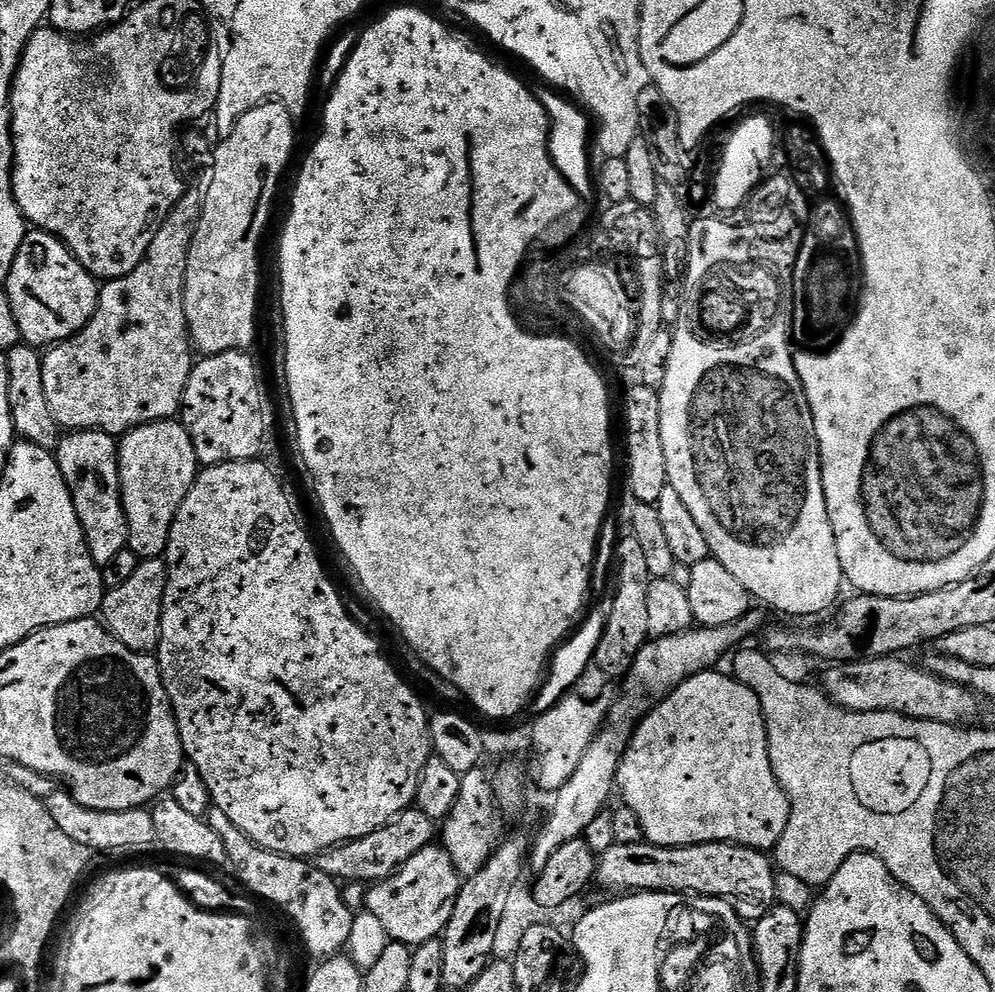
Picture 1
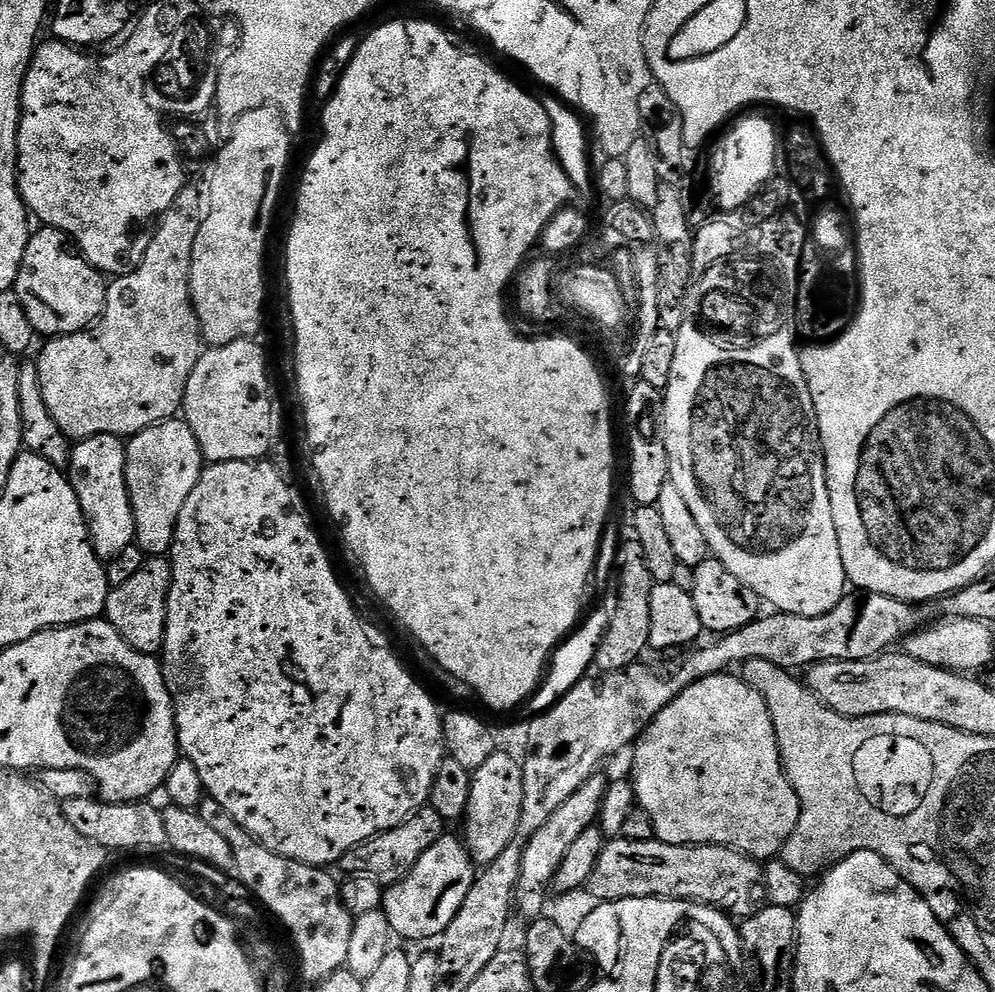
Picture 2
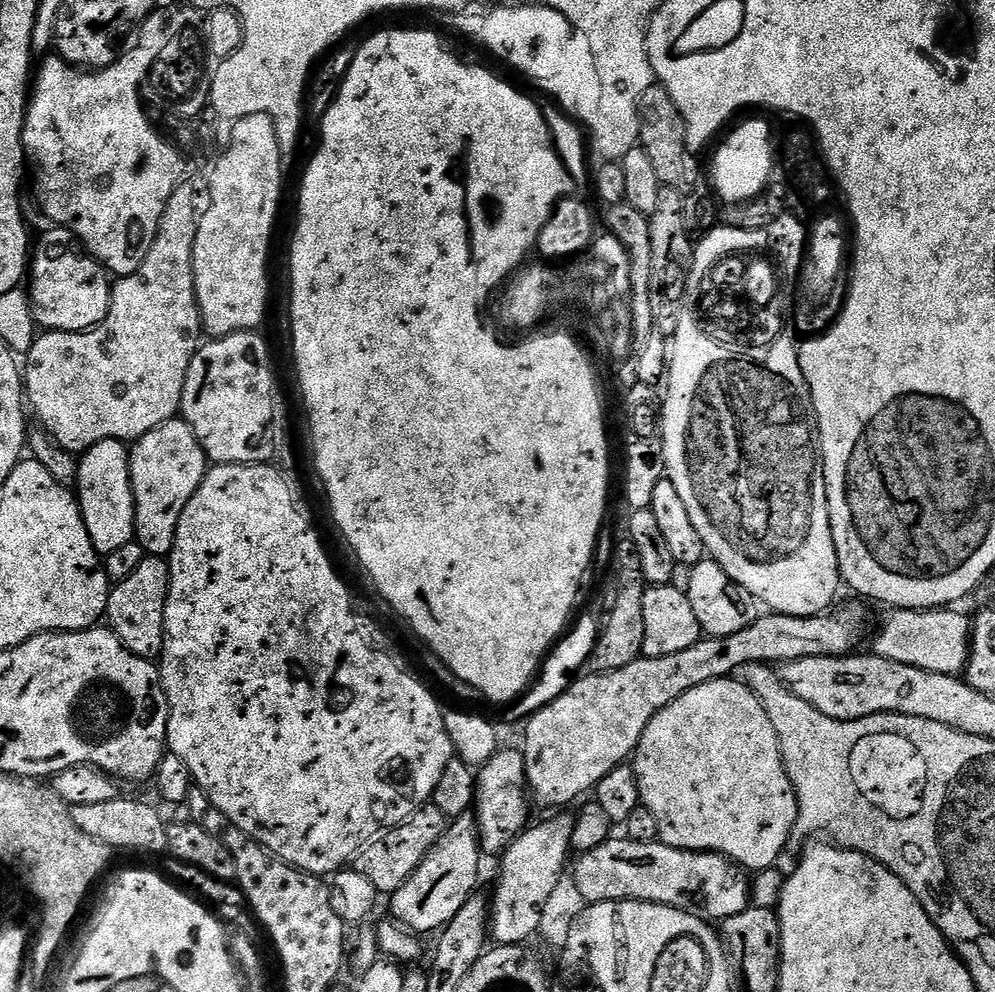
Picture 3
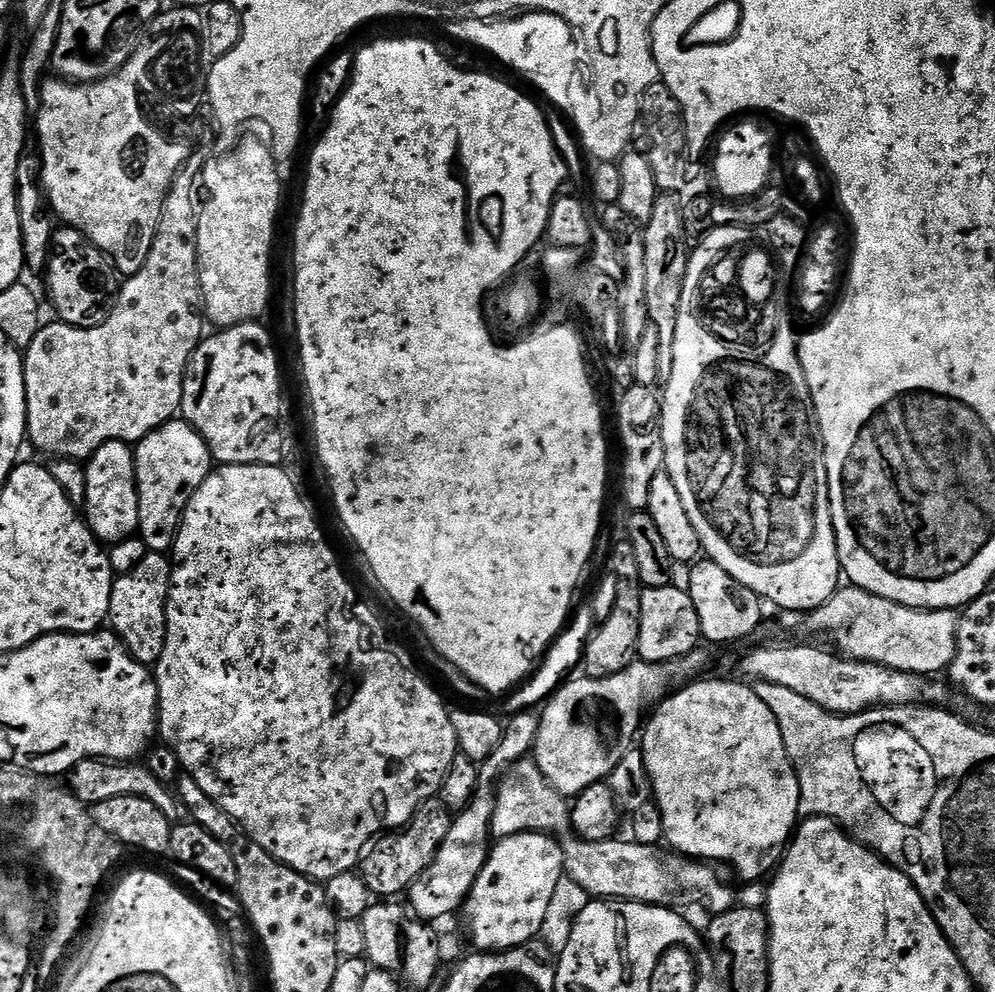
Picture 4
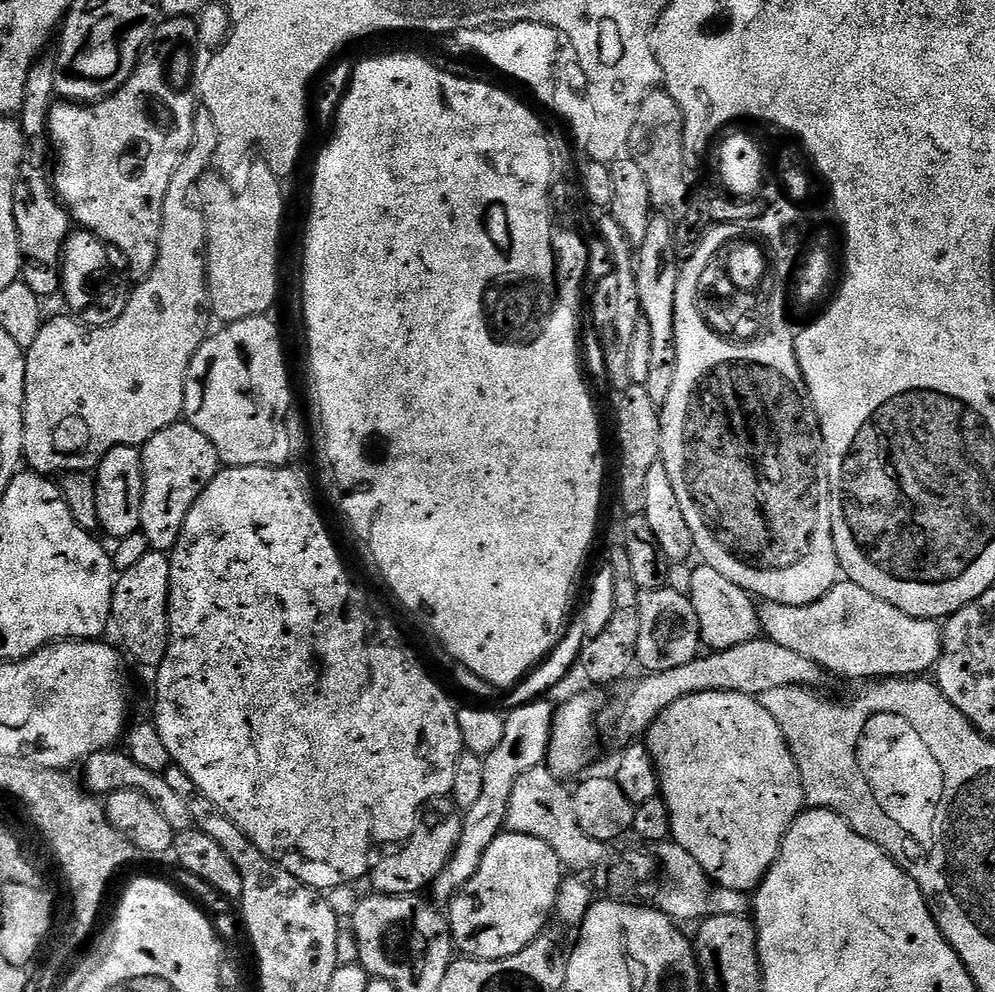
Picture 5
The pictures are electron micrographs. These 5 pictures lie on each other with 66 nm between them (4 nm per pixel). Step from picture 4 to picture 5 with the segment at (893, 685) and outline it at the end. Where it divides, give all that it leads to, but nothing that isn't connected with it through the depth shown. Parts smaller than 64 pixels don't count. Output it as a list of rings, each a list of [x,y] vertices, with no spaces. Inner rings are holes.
[[[767,638],[742,642],[742,646],[730,646],[730,650],[709,651],[686,662],[686,666],[678,666],[678,670],[644,674],[625,692],[618,693],[616,705],[612,708],[616,715],[616,736],[623,742],[643,737],[669,706],[687,696],[703,692],[737,692],[759,698],[766,694],[766,690],[778,690],[778,686],[819,689],[824,679],[826,673],[818,662],[789,650],[787,646],[778,646],[778,642]]]

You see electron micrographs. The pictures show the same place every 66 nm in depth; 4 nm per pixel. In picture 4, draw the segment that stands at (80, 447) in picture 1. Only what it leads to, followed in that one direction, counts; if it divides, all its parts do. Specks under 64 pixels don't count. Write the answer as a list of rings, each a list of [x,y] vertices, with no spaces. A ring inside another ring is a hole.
[[[121,440],[106,442],[86,461],[86,502],[82,506],[83,519],[88,521],[88,529],[96,535],[101,545],[111,546],[140,531],[138,522],[138,486],[136,485],[136,453],[133,445],[123,444]]]

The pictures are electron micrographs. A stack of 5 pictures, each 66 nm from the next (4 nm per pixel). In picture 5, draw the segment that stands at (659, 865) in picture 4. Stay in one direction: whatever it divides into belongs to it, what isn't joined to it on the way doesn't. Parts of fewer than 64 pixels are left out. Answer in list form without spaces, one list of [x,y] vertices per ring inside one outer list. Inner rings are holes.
[[[547,763],[522,773],[518,782],[514,782],[514,794],[510,794],[510,810],[506,810],[505,829],[546,842],[546,846],[558,854],[561,865],[569,873],[587,878],[597,889],[605,888],[608,891],[605,893],[620,894],[616,892],[628,892],[646,883],[652,876],[653,857],[649,853],[648,857],[644,852],[635,852],[632,848],[616,848],[620,846],[586,835],[574,815],[573,789],[564,784],[567,783],[553,774]]]

